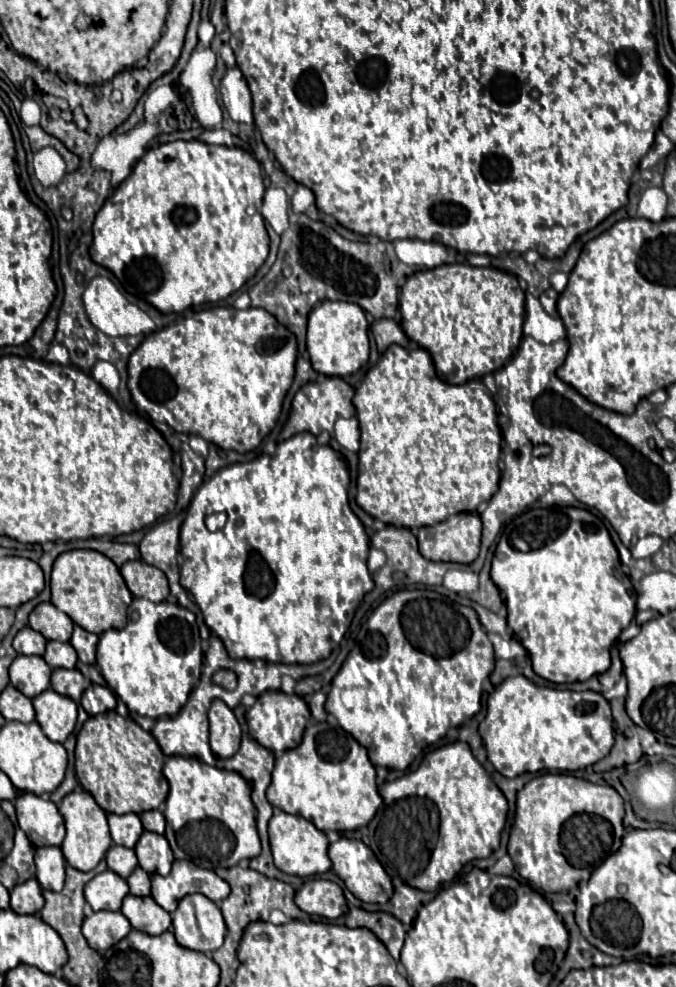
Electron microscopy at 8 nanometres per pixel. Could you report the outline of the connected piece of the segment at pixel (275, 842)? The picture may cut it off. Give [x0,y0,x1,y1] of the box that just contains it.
[268,811,330,877]

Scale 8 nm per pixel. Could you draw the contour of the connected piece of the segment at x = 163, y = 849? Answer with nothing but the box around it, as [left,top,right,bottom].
[134,831,174,875]

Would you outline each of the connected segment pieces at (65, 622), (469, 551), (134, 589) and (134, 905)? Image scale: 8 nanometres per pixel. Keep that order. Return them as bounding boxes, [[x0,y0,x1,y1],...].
[[30,603,74,641],[418,513,482,563],[120,561,170,603],[122,895,172,935]]

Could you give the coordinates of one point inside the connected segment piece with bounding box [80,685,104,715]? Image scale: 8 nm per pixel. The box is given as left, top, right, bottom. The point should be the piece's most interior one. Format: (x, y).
(90, 702)

